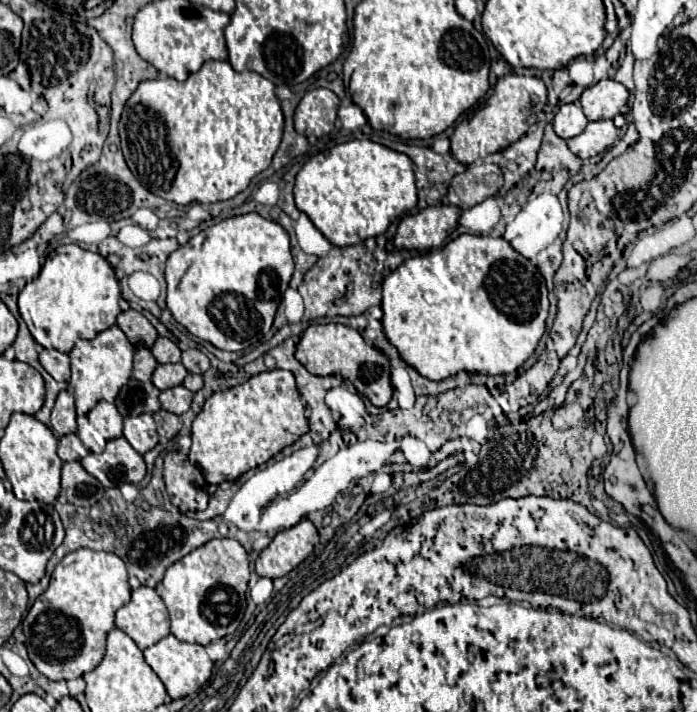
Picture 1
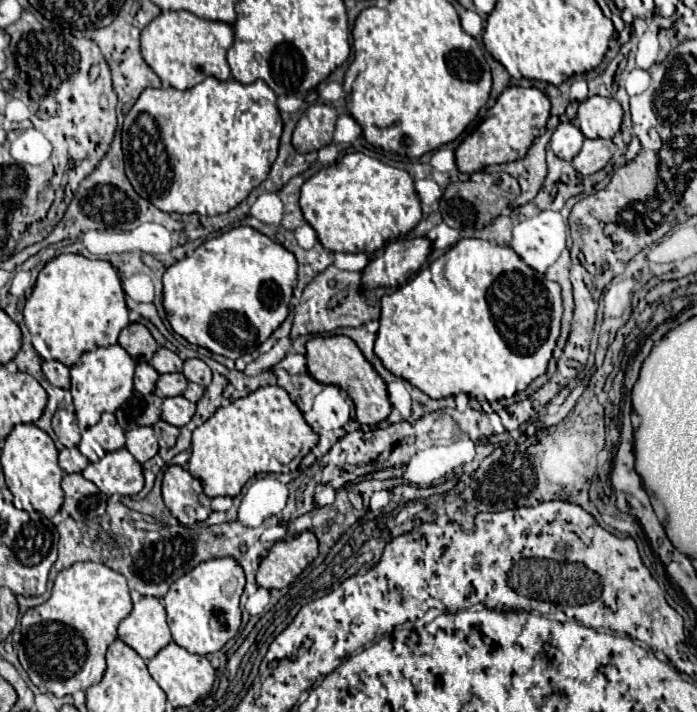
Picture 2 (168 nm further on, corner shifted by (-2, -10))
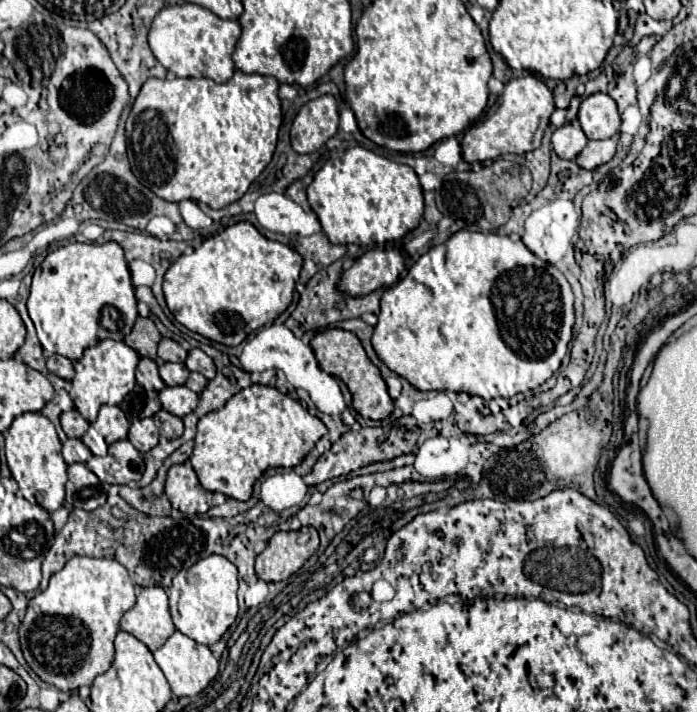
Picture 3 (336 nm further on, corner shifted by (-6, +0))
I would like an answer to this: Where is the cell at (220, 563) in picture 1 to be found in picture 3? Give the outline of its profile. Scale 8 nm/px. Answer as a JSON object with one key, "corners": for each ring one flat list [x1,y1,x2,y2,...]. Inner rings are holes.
{"corners":[[217,554,199,560,187,570,181,570,169,588,169,606,175,628,199,644,215,644,237,618,237,586,237,566]]}

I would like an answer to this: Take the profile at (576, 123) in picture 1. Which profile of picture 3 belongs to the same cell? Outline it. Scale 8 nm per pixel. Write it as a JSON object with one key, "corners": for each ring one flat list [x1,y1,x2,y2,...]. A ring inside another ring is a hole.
{"corners":[[569,122,569,124,555,130,551,142,553,142,553,150,561,158,575,160,575,156,585,148,587,136,585,136,585,132,581,130,581,126,577,122]]}

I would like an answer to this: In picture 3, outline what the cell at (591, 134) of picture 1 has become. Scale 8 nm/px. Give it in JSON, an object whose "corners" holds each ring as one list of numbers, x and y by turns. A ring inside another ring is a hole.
{"corners":[[613,138,605,140,589,140,587,146,577,154,577,164,585,170,593,170,615,156,617,142]]}

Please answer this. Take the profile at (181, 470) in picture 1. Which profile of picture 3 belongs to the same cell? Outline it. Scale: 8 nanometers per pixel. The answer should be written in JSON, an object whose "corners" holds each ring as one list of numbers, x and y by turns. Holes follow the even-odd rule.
{"corners":[[189,462,175,464,167,472,165,494,173,508,187,516,203,514,213,506,213,492,205,490]]}

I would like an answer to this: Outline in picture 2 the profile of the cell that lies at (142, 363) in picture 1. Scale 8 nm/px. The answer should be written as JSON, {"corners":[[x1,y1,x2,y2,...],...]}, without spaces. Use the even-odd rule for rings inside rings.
{"corners":[[137,364,135,368,135,390,139,390,141,394,151,394,155,390,155,382,157,382,159,374,151,364]]}

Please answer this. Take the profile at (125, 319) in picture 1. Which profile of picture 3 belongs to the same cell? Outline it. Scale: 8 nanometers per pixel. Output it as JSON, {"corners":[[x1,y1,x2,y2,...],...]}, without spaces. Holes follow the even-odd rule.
{"corners":[[137,318,133,330,125,336,125,344,131,346,141,358,147,356,147,358,153,358,157,360,157,344,161,340,161,334,159,330,155,328,153,320,151,318]]}

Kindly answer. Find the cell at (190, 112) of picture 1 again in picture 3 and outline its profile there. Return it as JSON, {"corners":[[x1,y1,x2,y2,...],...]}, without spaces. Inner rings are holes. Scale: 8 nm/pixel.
{"corners":[[235,70,233,78,225,84,215,84,211,78,149,78,127,118,127,154,133,174,143,186,149,186,149,190,167,202,195,200,213,210,237,202,265,170,277,146,281,126,281,100,277,90,279,82,273,76,243,74,241,70]]}

